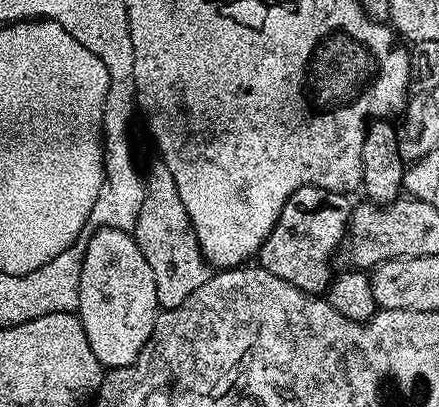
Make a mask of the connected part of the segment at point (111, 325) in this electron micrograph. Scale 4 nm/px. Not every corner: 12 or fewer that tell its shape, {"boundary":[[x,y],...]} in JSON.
{"boundary":[[102,227],[76,311],[103,368],[154,333],[155,275],[133,234]]}

